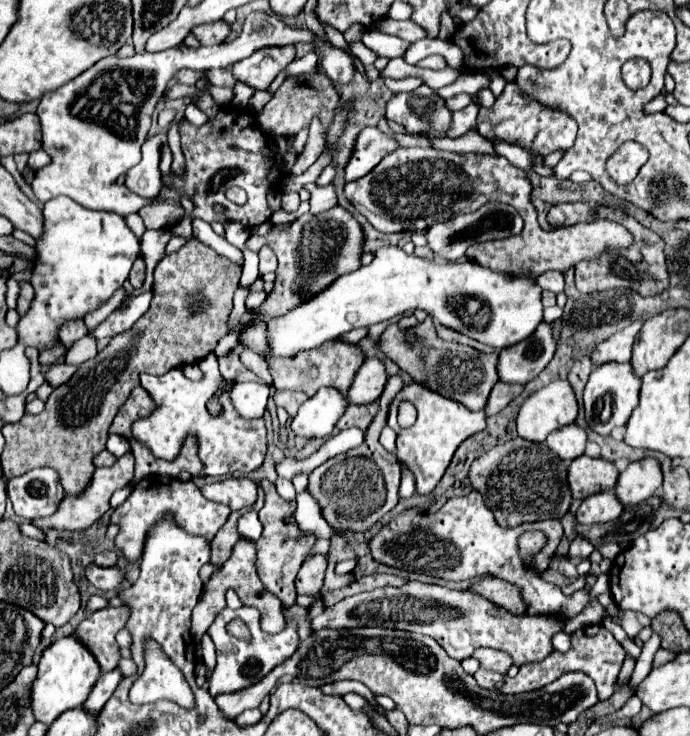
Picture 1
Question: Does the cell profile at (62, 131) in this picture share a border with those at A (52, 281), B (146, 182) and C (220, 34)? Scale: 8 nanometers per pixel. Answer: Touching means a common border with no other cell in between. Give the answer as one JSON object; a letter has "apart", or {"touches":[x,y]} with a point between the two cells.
{"A":{"touches":[83,205]},"B":{"touches":[137,194]},"C":{"touches":[213,45]}}

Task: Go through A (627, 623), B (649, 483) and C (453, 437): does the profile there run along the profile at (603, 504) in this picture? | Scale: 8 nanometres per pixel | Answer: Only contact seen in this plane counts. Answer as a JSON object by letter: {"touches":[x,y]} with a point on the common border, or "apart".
{"A":"apart","B":{"touches":[618,498]},"C":"apart"}

